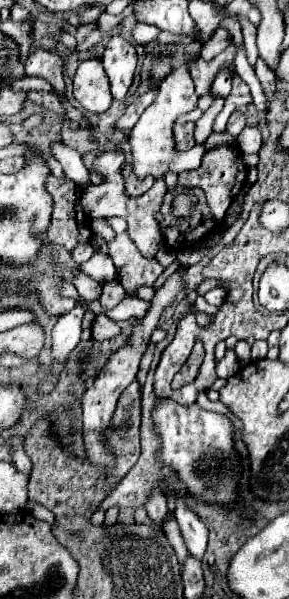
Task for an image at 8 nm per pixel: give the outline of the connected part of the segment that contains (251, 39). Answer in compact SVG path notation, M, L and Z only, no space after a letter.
M245 17L238 18L242 35L244 35L244 49L248 55L248 63L254 67L258 61L258 49L256 49L256 25L252 24Z

